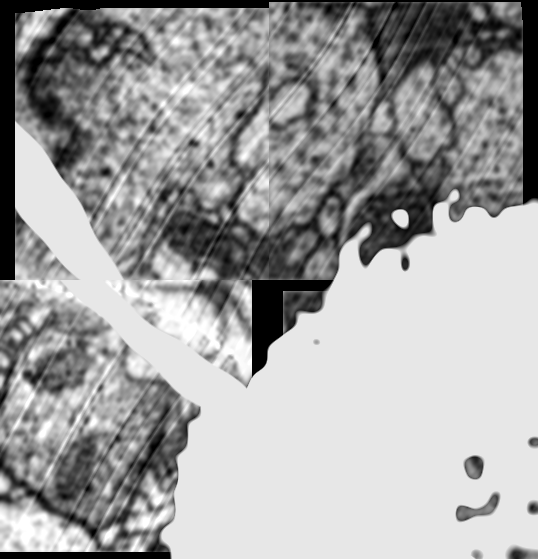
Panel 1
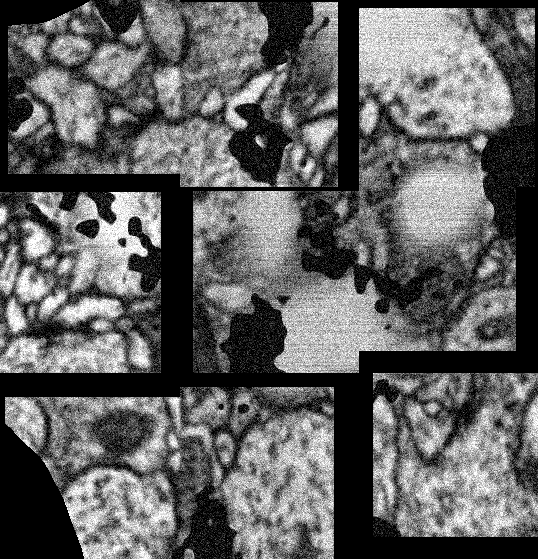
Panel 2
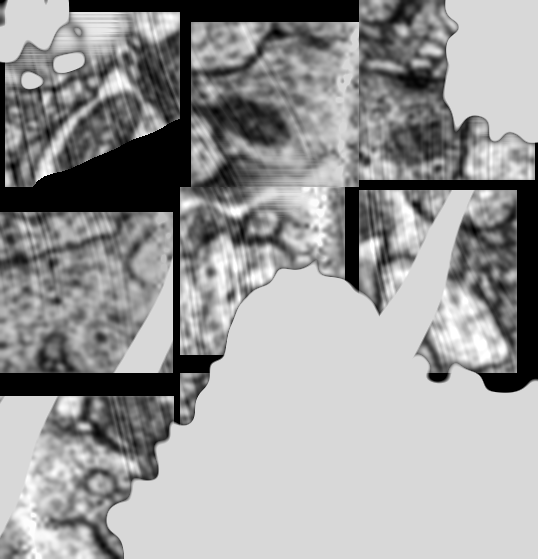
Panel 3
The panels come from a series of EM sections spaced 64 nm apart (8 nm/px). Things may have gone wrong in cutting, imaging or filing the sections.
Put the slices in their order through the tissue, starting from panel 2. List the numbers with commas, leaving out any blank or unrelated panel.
2, 3, 1

